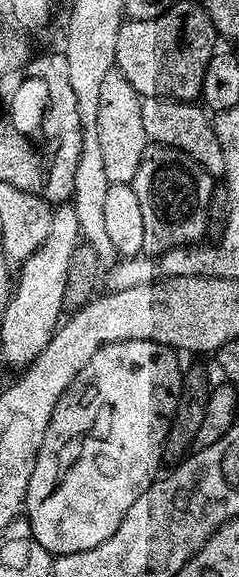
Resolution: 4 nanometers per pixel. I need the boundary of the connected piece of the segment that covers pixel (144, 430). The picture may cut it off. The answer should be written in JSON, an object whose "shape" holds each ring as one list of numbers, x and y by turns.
{"shape":[[151,340,112,342,99,348,99,352,95,352,95,356,91,356,91,360,87,360,85,367,77,373,75,380,65,389,63,396,55,404,55,412,51,416,51,424,43,436,43,444,39,448,39,456,35,460,35,468,31,472,31,480,27,484,23,503,23,514,29,520,29,527,35,540,39,540,39,544,43,544,43,548,50,554,60,556,75,552,87,552,91,548,103,544,103,540,115,536,119,524,123,524,123,516,127,516,127,512,131,512,131,504,135,504,135,500,139,500,139,496,143,496,143,492,147,492,147,488,157,481,159,477,157,469,163,466,161,448,165,444,169,421,173,418,177,407,177,397,181,391,183,366,177,363,176,357,178,358,178,355,170,347]]}

